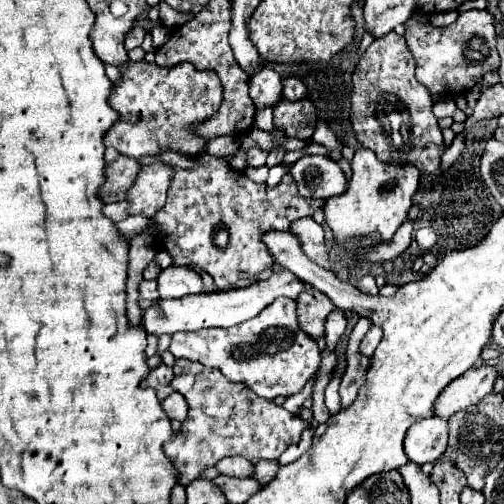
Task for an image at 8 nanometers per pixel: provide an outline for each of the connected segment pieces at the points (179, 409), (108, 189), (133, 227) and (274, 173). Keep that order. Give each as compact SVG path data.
M171 393L163 403L161 403L163 411L167 413L169 419L177 419L183 421L187 417L187 401L181 393Z
M119 155L113 163L107 165L107 181L105 187L101 187L101 195L103 195L101 199L105 203L125 201L139 171L141 171L141 163L137 159Z
M129 215L127 219L123 219L123 221L117 223L117 229L119 229L121 233L125 233L125 235L135 237L135 235L139 235L139 233L143 233L143 231L147 229L147 223L149 223L147 217L141 217L141 215Z
M279 163L279 165L271 167L271 169L269 169L267 183L269 183L269 185L277 185L285 173L289 173L289 165L285 165L285 163Z

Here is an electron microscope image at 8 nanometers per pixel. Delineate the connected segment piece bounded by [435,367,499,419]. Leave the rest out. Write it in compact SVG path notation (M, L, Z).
M471 367L469 371L465 371L465 375L445 387L441 399L437 399L435 415L449 419L453 413L475 405L493 391L497 377L499 373L495 367Z

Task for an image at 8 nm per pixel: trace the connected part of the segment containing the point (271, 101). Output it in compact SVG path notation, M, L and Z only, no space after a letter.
M263 67L249 81L249 93L255 101L255 107L275 105L281 99L281 75L271 67Z

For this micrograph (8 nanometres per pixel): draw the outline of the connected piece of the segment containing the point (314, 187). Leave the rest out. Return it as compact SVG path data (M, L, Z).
M303 155L291 167L291 175L303 197L329 199L333 195L343 195L347 189L345 173L327 155Z

